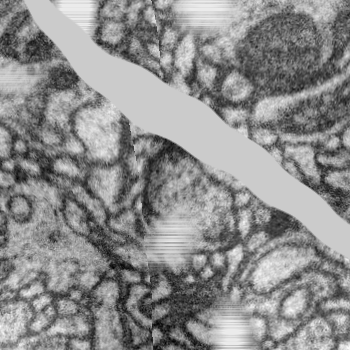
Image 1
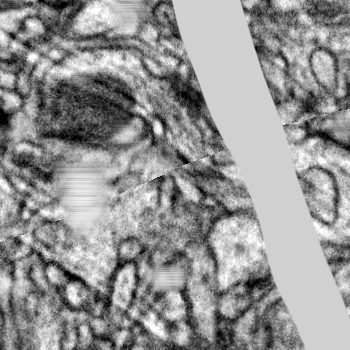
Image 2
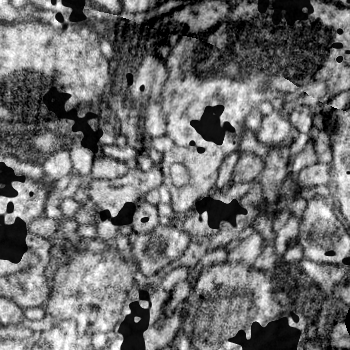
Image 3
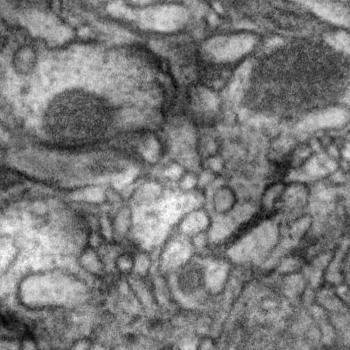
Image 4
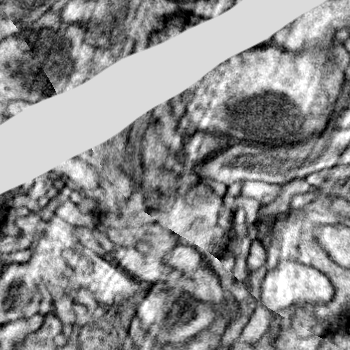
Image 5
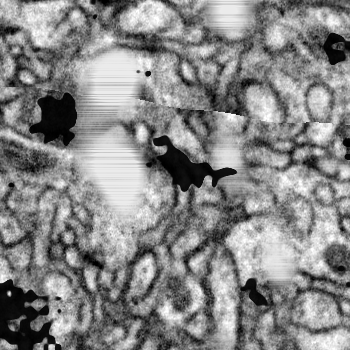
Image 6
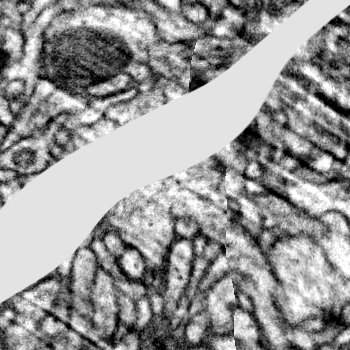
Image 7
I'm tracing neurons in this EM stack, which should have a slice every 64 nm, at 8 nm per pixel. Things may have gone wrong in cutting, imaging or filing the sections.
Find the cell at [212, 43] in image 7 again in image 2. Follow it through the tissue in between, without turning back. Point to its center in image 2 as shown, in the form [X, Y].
[167, 45]

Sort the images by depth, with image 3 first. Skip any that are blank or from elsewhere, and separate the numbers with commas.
3, 4, 5, 1, 6, 2, 7

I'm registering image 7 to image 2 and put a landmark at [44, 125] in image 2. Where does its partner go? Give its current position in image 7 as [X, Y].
[40, 67]

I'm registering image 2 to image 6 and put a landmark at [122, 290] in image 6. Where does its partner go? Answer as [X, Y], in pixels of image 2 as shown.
[106, 303]

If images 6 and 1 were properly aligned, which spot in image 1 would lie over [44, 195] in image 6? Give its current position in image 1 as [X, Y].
[309, 151]

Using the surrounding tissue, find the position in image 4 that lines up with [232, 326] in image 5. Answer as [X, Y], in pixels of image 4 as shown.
[150, 300]

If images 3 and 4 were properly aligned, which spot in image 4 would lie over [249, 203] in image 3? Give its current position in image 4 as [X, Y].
[297, 232]

